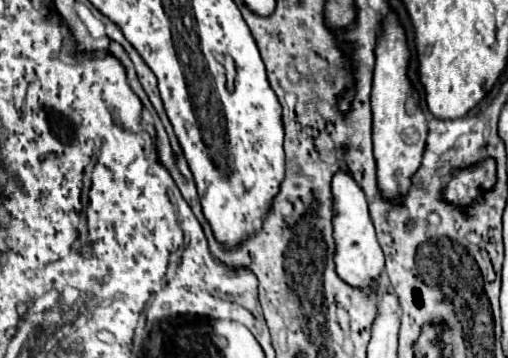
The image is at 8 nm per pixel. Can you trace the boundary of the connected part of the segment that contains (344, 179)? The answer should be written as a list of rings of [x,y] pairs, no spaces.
[[[337,172],[331,182],[333,190],[333,234],[335,234],[335,266],[337,274],[343,282],[351,286],[367,286],[371,280],[379,280],[383,276],[385,258],[381,252],[381,246],[375,238],[375,228],[369,218],[369,208],[363,190],[355,184],[355,180],[347,172]]]

